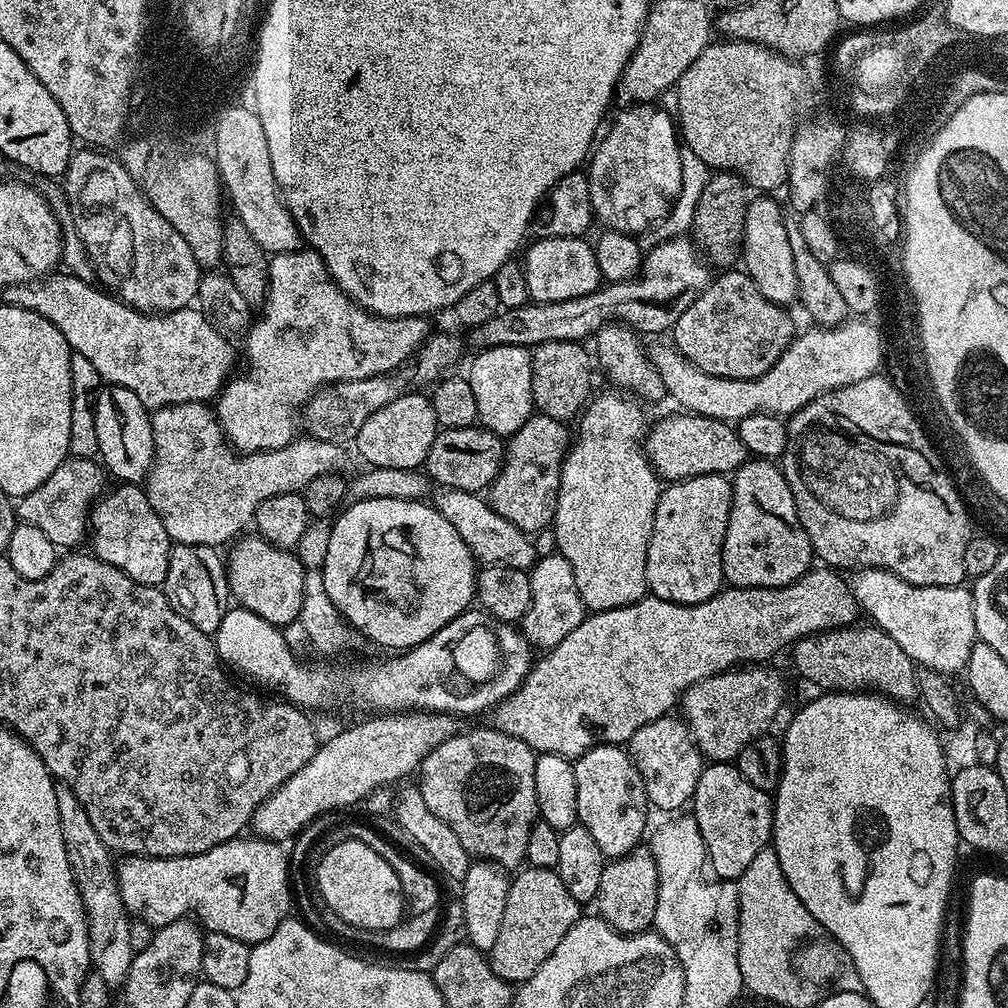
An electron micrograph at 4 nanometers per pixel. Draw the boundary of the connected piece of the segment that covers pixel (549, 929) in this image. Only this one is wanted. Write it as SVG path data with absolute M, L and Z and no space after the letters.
M529 868L517 871L511 877L508 893L506 894L506 911L502 914L502 927L498 929L498 938L494 942L491 952L487 953L488 964L498 974L498 978L508 981L509 984L516 986L521 982L530 979L554 954L554 949L558 947L558 942L574 926L574 922L579 920L582 915L582 906L574 898L570 898L570 890L566 890L566 885L562 883L562 878L556 873L555 868Z

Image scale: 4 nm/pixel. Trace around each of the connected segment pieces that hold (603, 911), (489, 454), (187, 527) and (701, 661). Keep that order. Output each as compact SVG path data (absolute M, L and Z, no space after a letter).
M641 846L605 863L594 907L607 924L627 936L653 927L654 910L658 910L658 866L651 847Z
M483 426L440 428L434 438L434 446L430 446L426 471L435 483L437 480L440 488L480 494L495 482L500 467L504 464L505 451L505 441Z
M182 402L157 408L151 413L154 430L154 458L152 469L146 477L146 491L154 514L162 518L166 534L178 544L210 546L227 545L235 541L253 523L258 506L278 494L300 492L314 478L328 473L343 473L344 467L351 462L353 453L343 444L331 444L325 440L307 438L292 439L286 446L269 452L239 453L229 444L216 419L215 411L204 402Z
M816 566L802 578L798 578L792 584L787 584L781 588L733 588L728 586L701 604L675 604L674 602L666 602L657 596L645 594L641 600L633 604L585 615L584 621L578 626L574 626L574 630L570 630L570 634L566 634L566 638L562 638L562 642L558 642L558 646L547 649L541 655L544 657L541 660L539 657L533 663L532 669L526 674L526 678L518 691L506 697L501 704L496 705L491 713L491 716L493 715L491 723L499 732L516 736L522 742L526 742L526 746L530 746L532 751L537 754L558 754L570 761L575 761L579 756L590 751L591 748L597 748L599 744L627 745L628 739L634 734L634 730L642 730L642 726L646 726L646 722L654 722L658 718L669 715L675 709L672 707L675 704L677 707L681 703L684 691L690 686L694 686L719 672L735 669L737 666L752 666L757 662L771 661L768 659L771 656L778 655L780 648L785 647L784 649L787 649L804 636L815 636L817 632L829 632L832 628L842 628L857 623L858 617L861 615L860 605L854 598L849 581L845 577L843 580L840 575L839 571L833 570L831 567Z

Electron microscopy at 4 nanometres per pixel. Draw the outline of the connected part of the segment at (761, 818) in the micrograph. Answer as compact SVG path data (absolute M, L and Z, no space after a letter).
M712 762L704 767L698 778L698 786L690 801L690 814L702 830L702 842L706 842L706 854L714 874L724 880L739 881L740 873L754 857L769 847L772 839L773 797L758 790L732 762Z

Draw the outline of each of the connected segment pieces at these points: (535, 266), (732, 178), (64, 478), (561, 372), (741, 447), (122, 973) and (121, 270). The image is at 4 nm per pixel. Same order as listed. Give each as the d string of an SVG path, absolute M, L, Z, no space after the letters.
M579 236L570 238L536 238L532 245L527 245L522 256L529 301L562 302L566 298L582 298L602 286L602 277L598 268L596 249L587 239Z
M717 171L709 175L706 190L702 190L702 198L698 198L698 206L692 215L690 232L701 253L717 269L731 269L735 265L732 263L735 260L737 263L741 255L744 243L744 223L749 203L749 189L736 173Z
M69 458L38 486L28 496L19 497L15 505L16 515L23 523L38 526L50 542L64 550L72 550L75 544L85 543L90 532L90 517L92 509L97 500L104 495L106 485L104 485L106 472L95 459L78 460Z
M555 340L554 342L546 342L546 343L540 343L533 347L532 358L531 358L531 394L532 394L532 403L533 407L544 416L552 417L555 420L561 421L561 422L568 422L571 421L570 418L575 419L580 412L583 411L583 408L587 405L587 402L590 398L592 389L590 390L592 386L592 368L594 372L594 364L592 361L591 353L588 351L586 352L585 345L582 345L579 341L571 341L571 340Z
M691 414L680 415L684 416L664 416L657 424L655 421L642 441L644 453L651 460L652 467L655 468L656 475L660 477L661 481L689 480L692 476L702 474L732 474L743 466L745 460L749 459L748 448L742 442L739 431L729 421Z
M57 783L56 797L59 828L66 846L67 860L71 864L76 889L83 900L84 912L87 915L92 968L102 974L110 988L116 988L123 985L135 954L129 941L131 919L122 902L119 877L114 862L112 864L110 860L112 854L91 825L90 818L86 818L86 810L82 810L82 802L78 802L73 792L64 784Z
M88 146L81 149L81 152L80 149L73 151L62 183L64 196L68 199L68 212L76 227L73 228L75 235L84 244L95 275L104 279L117 297L140 312L163 314L189 307L195 301L202 269L190 246L186 246L186 238L182 238L182 234L178 234L178 230L154 210L151 200L115 155Z

